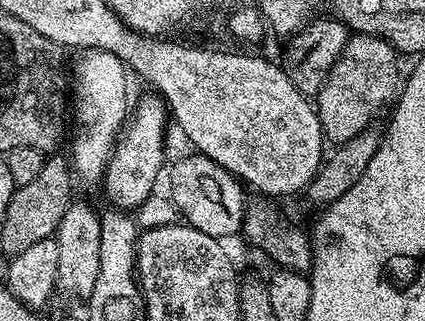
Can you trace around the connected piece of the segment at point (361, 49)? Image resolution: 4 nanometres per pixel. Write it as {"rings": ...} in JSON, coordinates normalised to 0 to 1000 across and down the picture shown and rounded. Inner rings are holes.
{"rings":[[[828,103],[798,181],[769,224],[769,246],[751,277],[736,327],[751,349],[760,427],[772,445],[800,449],[831,436],[901,343],[911,315],[932,302],[944,268],[939,206],[929,196],[932,146],[887,112]]]}

